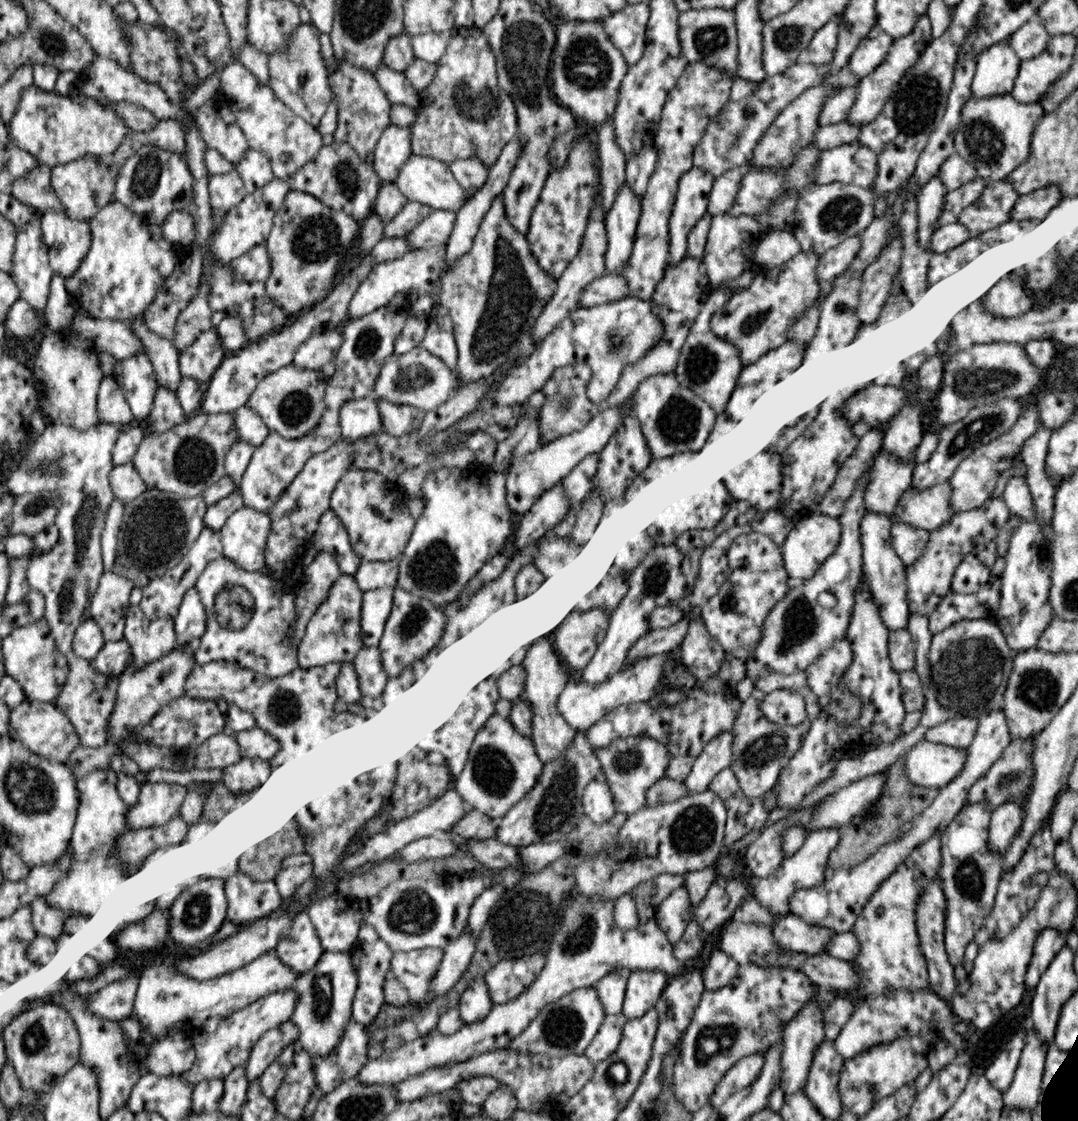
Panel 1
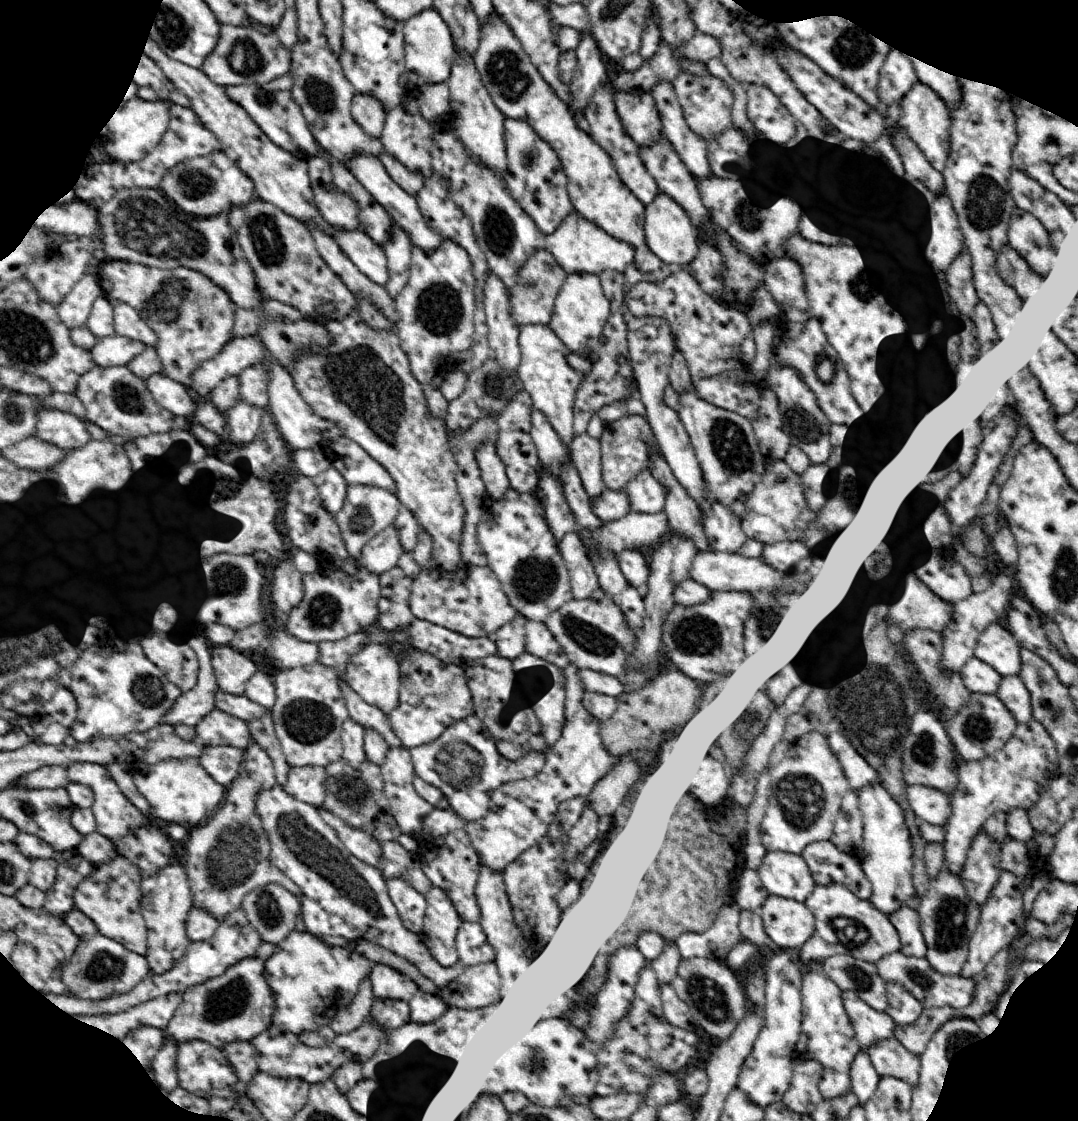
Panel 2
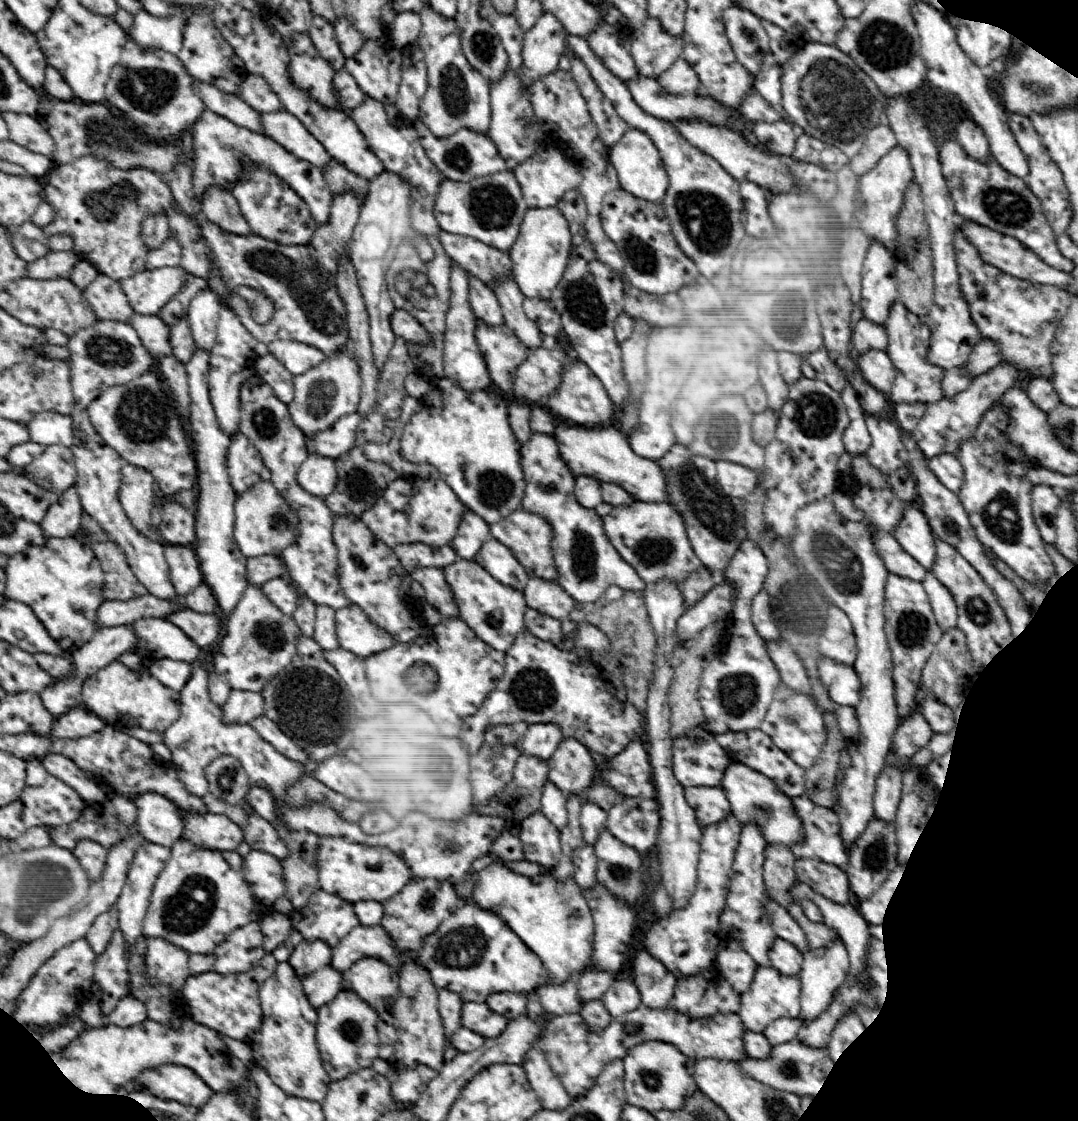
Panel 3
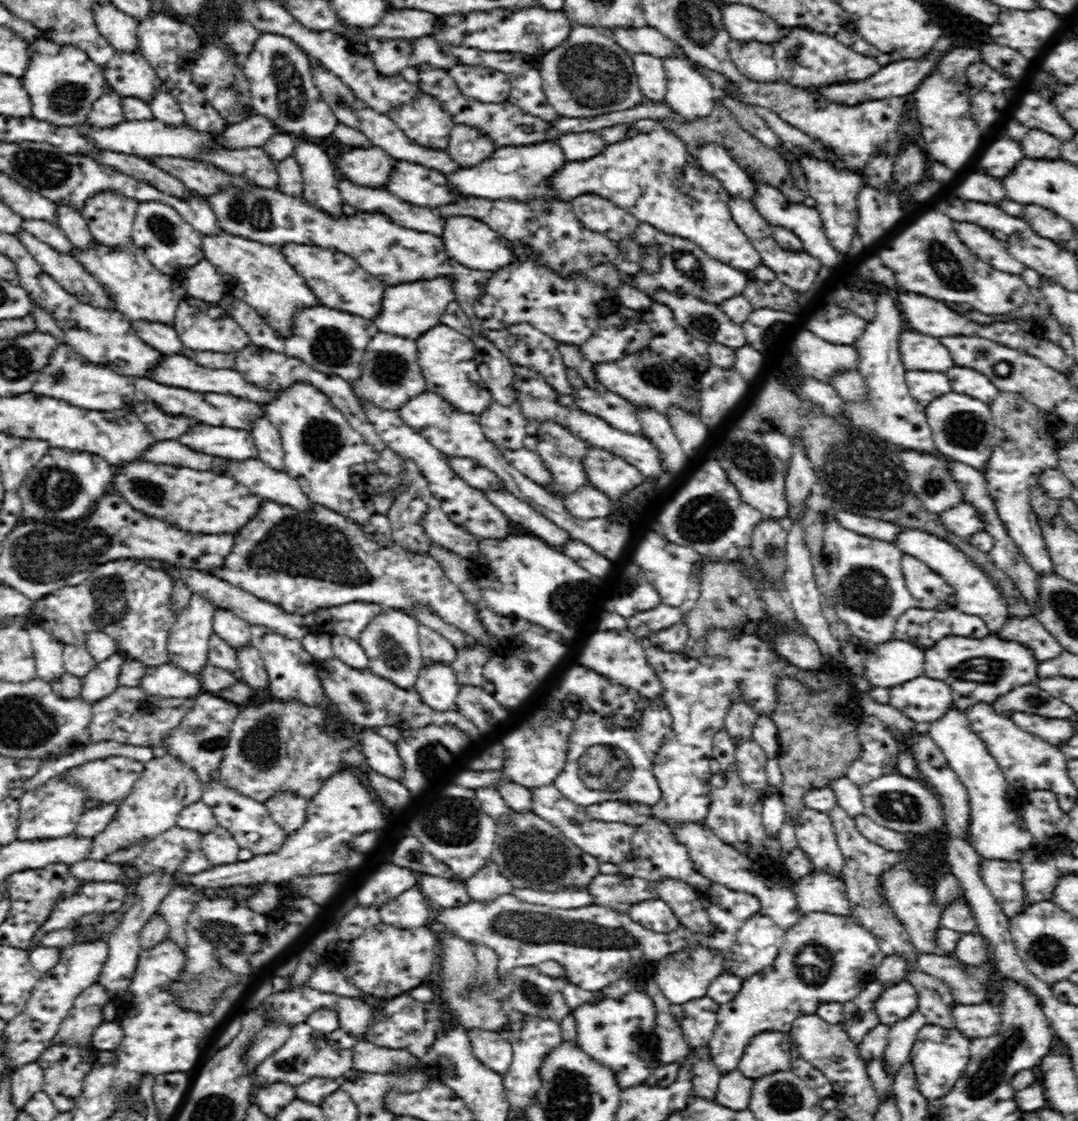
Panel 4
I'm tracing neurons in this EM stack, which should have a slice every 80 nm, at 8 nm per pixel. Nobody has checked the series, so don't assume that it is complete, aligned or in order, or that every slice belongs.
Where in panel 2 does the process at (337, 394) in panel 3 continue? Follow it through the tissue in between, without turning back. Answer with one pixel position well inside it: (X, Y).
(368, 512)

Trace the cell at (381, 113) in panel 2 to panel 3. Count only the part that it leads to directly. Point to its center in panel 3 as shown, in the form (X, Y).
(322, 33)

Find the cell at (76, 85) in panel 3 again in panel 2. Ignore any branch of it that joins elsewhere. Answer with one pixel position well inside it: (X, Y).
(130, 131)

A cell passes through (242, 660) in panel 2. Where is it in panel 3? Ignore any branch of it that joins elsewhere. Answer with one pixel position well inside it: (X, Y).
(185, 574)

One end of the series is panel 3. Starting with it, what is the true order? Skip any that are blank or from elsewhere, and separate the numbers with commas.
3, 1, 4, 2

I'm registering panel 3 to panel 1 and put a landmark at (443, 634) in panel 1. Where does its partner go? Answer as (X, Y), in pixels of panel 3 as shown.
(555, 517)

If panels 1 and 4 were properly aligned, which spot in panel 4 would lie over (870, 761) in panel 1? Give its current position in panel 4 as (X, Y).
(692, 166)

